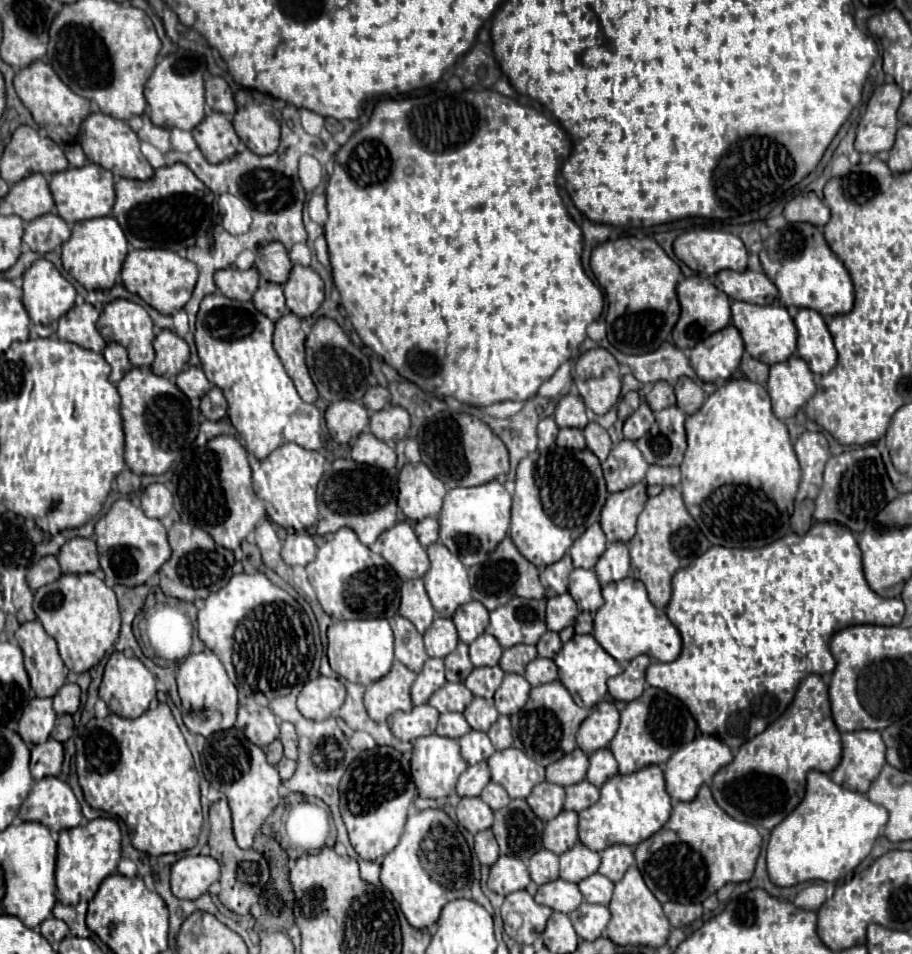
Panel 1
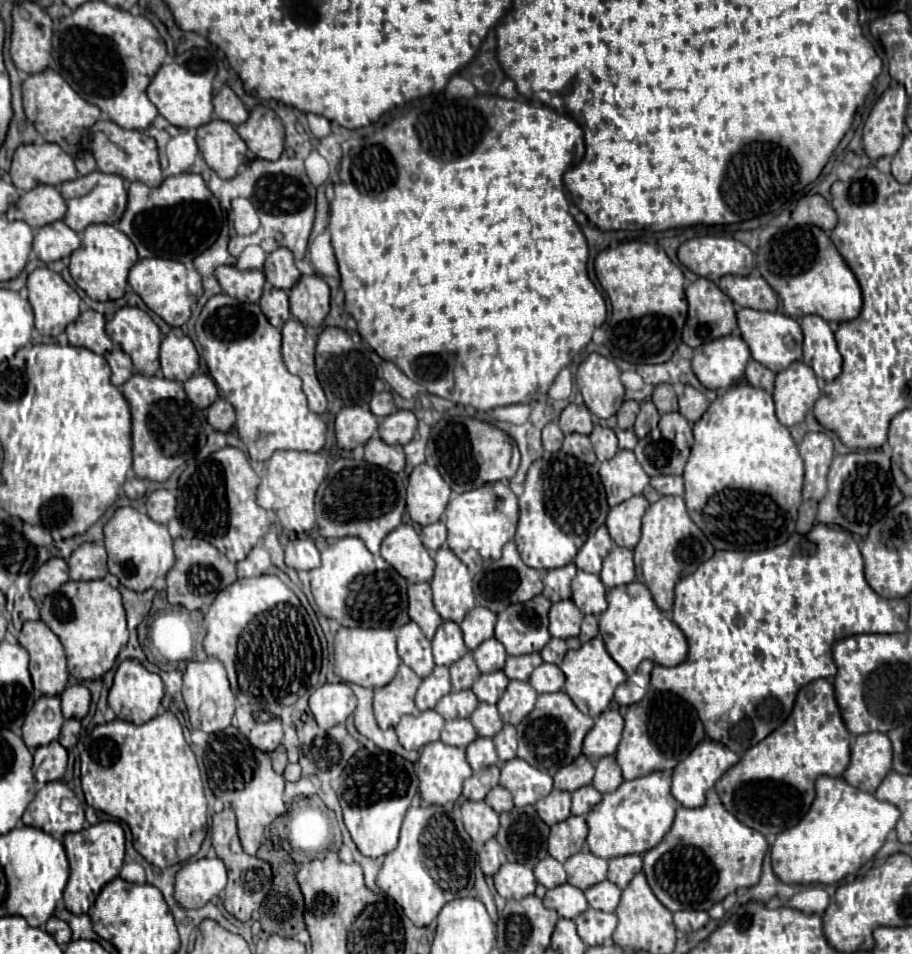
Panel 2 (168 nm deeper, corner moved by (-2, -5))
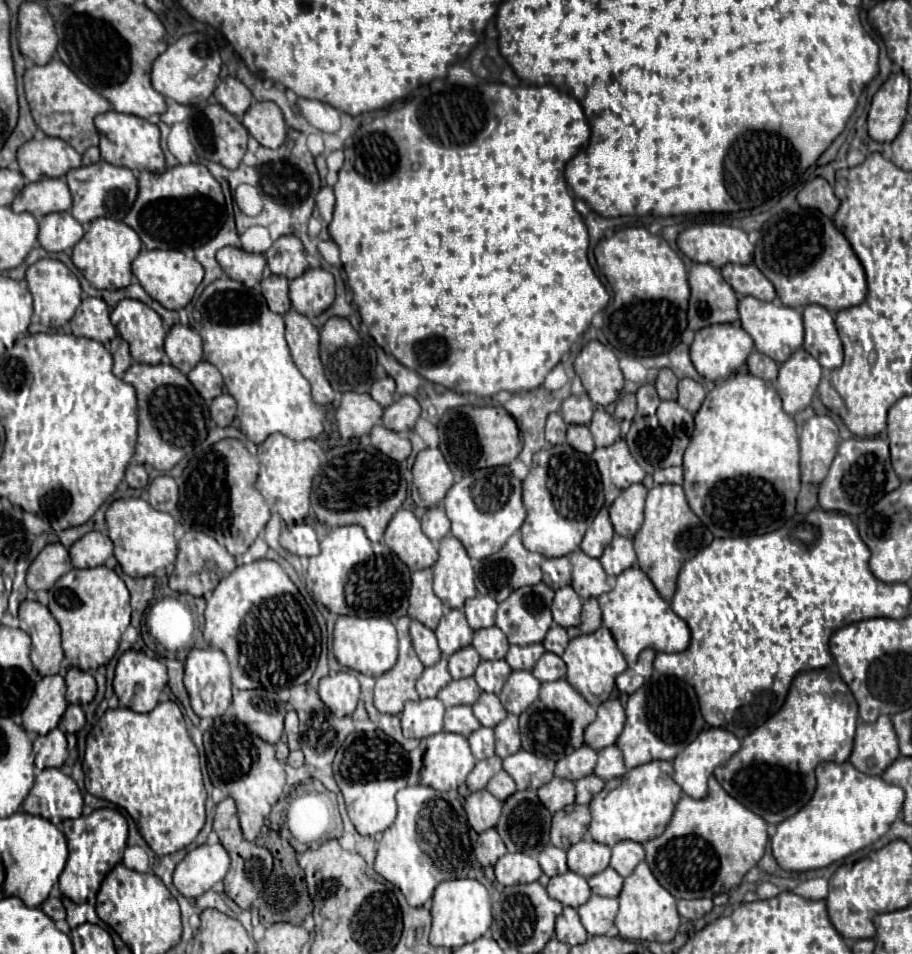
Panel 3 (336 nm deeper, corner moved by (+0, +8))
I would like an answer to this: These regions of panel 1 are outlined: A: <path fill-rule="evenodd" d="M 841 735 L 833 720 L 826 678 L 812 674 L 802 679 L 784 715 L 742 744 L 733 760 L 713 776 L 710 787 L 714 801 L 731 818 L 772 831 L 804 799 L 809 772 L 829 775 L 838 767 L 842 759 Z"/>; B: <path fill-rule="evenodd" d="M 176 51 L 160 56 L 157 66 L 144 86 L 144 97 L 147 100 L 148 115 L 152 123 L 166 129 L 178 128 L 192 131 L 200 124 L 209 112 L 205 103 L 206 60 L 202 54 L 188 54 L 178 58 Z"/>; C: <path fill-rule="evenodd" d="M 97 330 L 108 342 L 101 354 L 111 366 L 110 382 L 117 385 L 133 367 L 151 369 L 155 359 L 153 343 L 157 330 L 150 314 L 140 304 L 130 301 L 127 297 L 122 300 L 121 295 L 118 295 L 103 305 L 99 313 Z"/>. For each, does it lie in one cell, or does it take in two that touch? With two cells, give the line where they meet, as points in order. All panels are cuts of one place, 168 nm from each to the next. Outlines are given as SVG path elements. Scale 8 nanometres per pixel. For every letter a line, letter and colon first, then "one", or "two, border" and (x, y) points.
A: one
B: one
C: two, border (108, 342), (110, 340), (117, 341), (125, 349), (127, 358), (133, 366)

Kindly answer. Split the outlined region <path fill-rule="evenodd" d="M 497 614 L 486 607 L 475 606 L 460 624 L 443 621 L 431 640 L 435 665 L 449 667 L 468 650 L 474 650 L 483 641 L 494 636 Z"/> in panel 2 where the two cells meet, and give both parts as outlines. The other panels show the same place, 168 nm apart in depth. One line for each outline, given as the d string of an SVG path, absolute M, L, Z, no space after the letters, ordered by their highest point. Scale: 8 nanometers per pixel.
M475 606L459 624L467 649L474 650L494 636L497 614L486 607Z
M443 621L431 640L431 650L435 665L449 667L461 659L469 649L464 644L459 624Z

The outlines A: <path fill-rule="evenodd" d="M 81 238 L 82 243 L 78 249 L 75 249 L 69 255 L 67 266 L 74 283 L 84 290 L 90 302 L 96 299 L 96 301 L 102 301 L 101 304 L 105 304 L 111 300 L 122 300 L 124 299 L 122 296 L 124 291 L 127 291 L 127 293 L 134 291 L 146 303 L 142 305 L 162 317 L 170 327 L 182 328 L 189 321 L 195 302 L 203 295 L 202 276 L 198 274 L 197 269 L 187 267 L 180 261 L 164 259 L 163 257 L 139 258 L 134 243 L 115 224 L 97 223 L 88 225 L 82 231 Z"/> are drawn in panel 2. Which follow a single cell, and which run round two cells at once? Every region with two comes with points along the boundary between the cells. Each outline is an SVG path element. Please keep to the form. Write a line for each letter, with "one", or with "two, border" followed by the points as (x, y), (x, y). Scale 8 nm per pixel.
A: two, border (138, 257), (127, 272), (126, 283), (129, 290)

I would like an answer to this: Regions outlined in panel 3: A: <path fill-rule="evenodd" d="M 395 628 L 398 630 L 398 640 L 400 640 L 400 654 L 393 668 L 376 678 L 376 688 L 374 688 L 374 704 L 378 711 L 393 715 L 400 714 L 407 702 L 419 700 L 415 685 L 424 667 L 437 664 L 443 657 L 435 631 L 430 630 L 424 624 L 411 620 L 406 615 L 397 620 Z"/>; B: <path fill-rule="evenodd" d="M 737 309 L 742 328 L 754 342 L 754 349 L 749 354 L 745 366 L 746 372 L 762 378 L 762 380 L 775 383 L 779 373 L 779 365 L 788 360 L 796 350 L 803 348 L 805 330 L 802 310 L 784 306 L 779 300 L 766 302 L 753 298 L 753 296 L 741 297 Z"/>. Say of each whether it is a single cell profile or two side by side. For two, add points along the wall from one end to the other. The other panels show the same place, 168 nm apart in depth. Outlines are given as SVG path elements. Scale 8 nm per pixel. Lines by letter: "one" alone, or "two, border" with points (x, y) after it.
A: two, border (411, 620), (408, 624), (408, 635), (415, 654), (424, 666)
B: two, border (754, 349), (769, 356), (778, 365)

